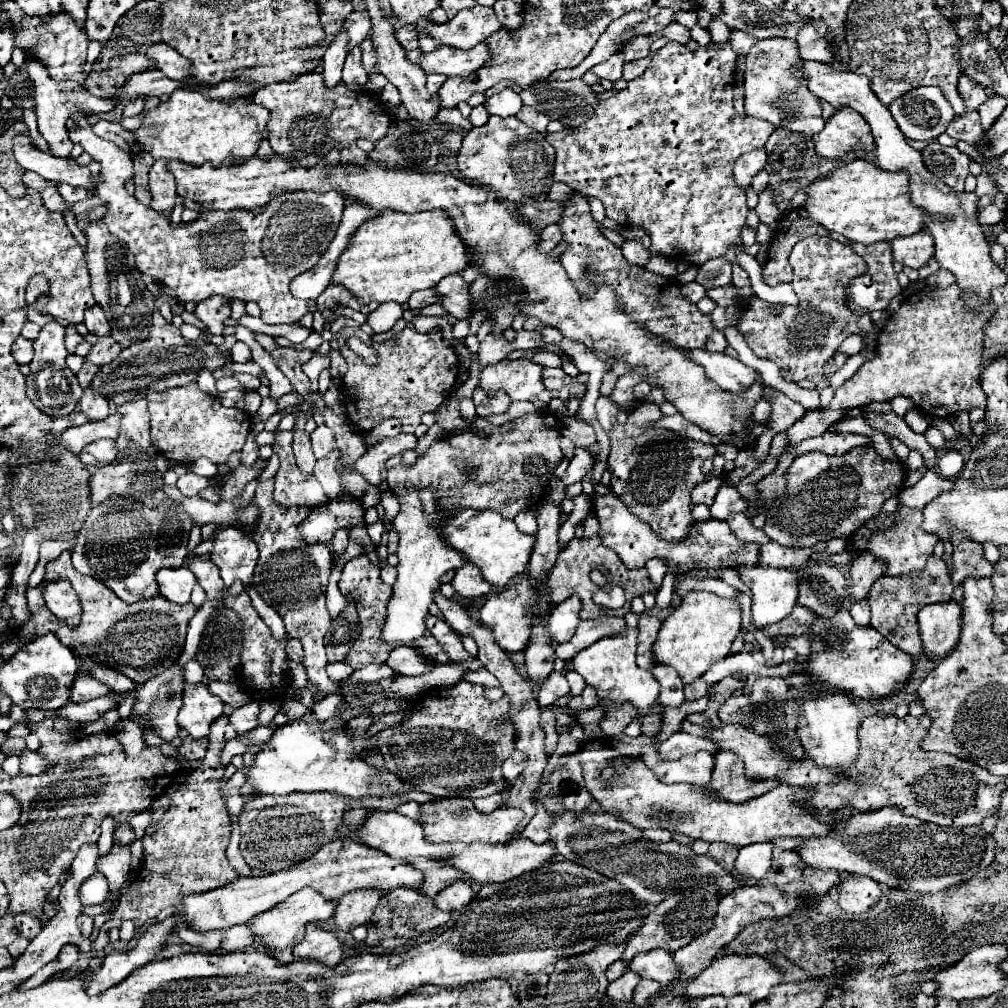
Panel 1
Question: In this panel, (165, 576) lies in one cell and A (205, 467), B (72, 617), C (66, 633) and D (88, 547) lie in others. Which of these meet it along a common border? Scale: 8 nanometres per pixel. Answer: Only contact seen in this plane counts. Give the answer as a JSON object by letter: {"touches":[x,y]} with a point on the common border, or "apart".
{"A":"apart","B":"apart","C":{"touches":[171,601]},"D":{"touches":[162,568]}}

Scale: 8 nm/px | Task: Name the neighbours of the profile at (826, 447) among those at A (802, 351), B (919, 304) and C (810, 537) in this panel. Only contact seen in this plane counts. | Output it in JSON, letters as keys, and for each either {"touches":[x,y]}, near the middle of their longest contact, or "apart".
{"A":"apart","B":{"touches":[809,438]},"C":{"touches":[833,454]}}

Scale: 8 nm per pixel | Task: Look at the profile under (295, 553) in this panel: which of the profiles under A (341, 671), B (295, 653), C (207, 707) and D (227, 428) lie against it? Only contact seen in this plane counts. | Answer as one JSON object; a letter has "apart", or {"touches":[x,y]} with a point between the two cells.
{"A":{"touches":[328,676]},"B":{"touches":[302,646]},"C":"apart","D":"apart"}

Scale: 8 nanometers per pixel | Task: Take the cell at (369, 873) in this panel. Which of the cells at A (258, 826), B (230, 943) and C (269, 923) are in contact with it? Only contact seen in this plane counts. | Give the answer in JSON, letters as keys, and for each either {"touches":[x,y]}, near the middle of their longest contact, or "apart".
{"A":{"touches":[297,863]},"B":{"touches":[235,925]},"C":{"touches":[292,894]}}

